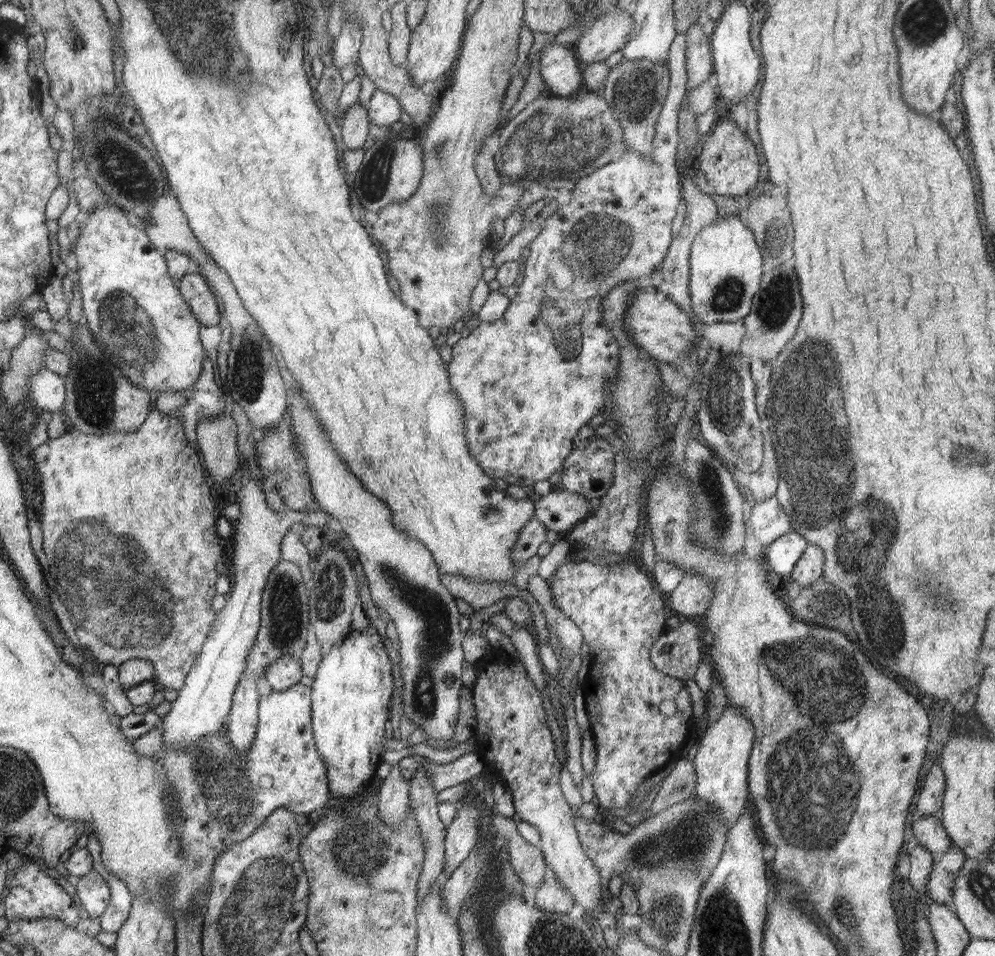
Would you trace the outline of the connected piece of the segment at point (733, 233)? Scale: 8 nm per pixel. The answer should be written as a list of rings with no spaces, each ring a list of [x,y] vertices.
[[[738,216],[703,228],[694,239],[690,253],[689,293],[692,311],[704,324],[743,320],[761,287],[765,260],[754,235]]]

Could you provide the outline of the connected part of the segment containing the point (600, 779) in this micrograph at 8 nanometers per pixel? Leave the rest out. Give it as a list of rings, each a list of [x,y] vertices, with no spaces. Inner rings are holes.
[[[572,559],[565,562],[554,574],[554,579],[550,581],[551,595],[553,596],[553,606],[559,608],[570,620],[573,620],[582,630],[584,634],[584,640],[586,644],[590,646],[590,652],[594,654],[594,664],[592,664],[592,670],[588,674],[588,680],[592,680],[596,684],[596,688],[602,688],[598,692],[606,692],[606,694],[586,694],[586,710],[587,715],[590,716],[590,729],[593,737],[596,740],[596,748],[598,748],[598,760],[592,774],[593,788],[596,798],[598,798],[598,807],[602,814],[607,814],[609,810],[624,809],[628,806],[630,799],[634,798],[638,786],[642,784],[642,781],[650,776],[654,776],[662,767],[665,767],[668,763],[673,760],[681,758],[680,753],[687,741],[687,738],[692,735],[691,730],[694,725],[693,713],[692,713],[692,701],[690,700],[690,693],[686,688],[686,683],[682,679],[674,678],[673,676],[666,676],[661,672],[658,672],[654,668],[654,664],[651,663],[649,655],[650,646],[658,640],[659,636],[662,636],[668,630],[666,625],[666,614],[664,614],[664,607],[666,606],[666,595],[662,594],[656,586],[656,582],[653,580],[652,575],[645,570],[641,564],[630,564],[626,560],[626,564],[618,566],[602,566],[598,562],[588,562],[587,560],[575,560]],[[662,700],[674,700],[676,706],[678,706],[678,712],[676,716],[668,718],[664,714],[660,714],[658,706]]]

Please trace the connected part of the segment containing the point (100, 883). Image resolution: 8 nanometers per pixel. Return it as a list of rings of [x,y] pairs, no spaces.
[[[92,870],[88,875],[74,880],[77,896],[88,913],[89,918],[100,919],[111,902],[112,888],[103,874]]]

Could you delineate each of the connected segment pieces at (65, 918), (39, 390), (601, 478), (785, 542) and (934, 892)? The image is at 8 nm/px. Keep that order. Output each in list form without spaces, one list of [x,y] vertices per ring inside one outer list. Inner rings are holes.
[[[38,860],[28,861],[20,870],[12,873],[10,888],[3,904],[6,909],[4,917],[8,921],[24,921],[37,919],[58,919],[64,924],[76,928],[81,920],[76,903],[66,889],[56,883],[52,873],[42,867]]]
[[[40,370],[28,381],[28,385],[33,404],[39,410],[45,410],[46,412],[53,413],[62,410],[60,411],[61,419],[67,432],[72,433],[75,430],[74,423],[63,411],[66,394],[64,377],[60,377],[50,370]]]
[[[595,436],[584,448],[572,449],[564,461],[560,487],[586,499],[600,499],[612,486],[615,452],[607,440]]]
[[[790,530],[764,548],[763,559],[769,564],[770,572],[778,582],[790,578],[807,545],[803,536]]]
[[[957,846],[950,847],[946,855],[935,861],[926,888],[926,894],[934,902],[953,909],[954,879],[964,867],[964,862],[966,862],[964,851]]]

